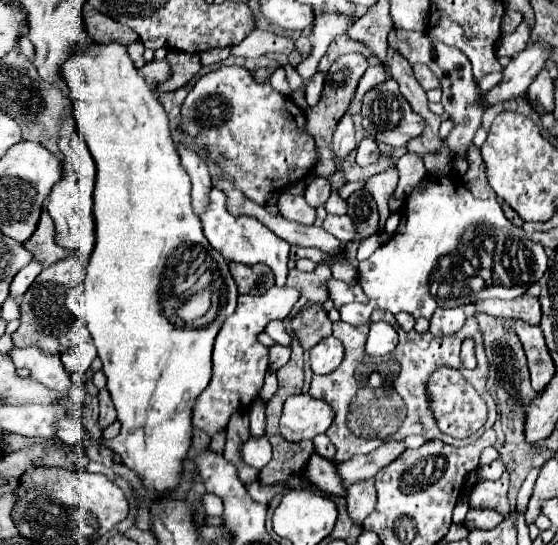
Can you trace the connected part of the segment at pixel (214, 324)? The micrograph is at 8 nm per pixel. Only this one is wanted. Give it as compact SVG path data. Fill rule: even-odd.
M104 44L100 50L96 46L90 46L86 50L80 50L76 48L74 56L62 66L62 78L64 78L64 84L68 86L68 98L72 100L72 116L76 120L76 128L78 132L84 136L88 148L90 148L90 154L96 162L96 188L94 188L94 222L96 222L96 244L94 244L94 250L90 254L90 262L86 266L86 278L82 282L82 292L84 292L84 308L86 308L86 324L88 324L88 330L94 338L94 346L98 348L98 356L102 360L102 366L104 366L104 374L108 378L108 392L114 400L114 406L118 410L118 420L122 422L122 430L120 430L120 436L116 436L114 440L108 442L108 446L120 454L122 462L136 470L138 476L142 478L146 490L150 492L166 492L170 488L174 488L178 484L178 478L180 478L180 470L182 470L182 460L190 448L190 438L192 438L192 422L190 422L190 414L192 414L192 406L194 406L194 400L196 396L208 386L210 382L210 376L212 376L212 346L214 346L214 338L218 334L218 330L222 328L222 322L234 312L236 308L236 298L238 298L238 290L236 290L236 282L228 270L228 262L226 258L222 258L222 254L218 254L210 242L206 242L206 236L202 234L202 222L200 218L194 216L192 212L192 206L190 206L190 178L188 174L184 172L182 164L180 164L180 156L178 156L178 150L170 138L170 130L168 130L168 116L162 108L162 104L158 102L156 94L152 92L150 84L138 76L136 72L136 66L134 62L130 60L130 56L126 54L126 48L122 44ZM216 284L216 290L214 290L214 296L216 296L216 302L212 304L212 310L206 318L202 320L196 320L196 322L184 322L180 316L178 316L178 308L184 306L188 302L190 296L206 290L206 288L212 288Z

